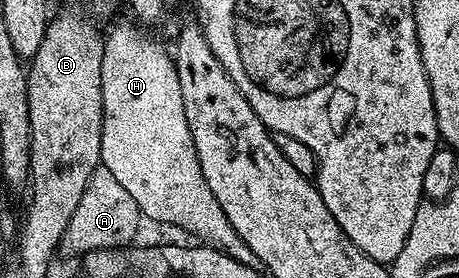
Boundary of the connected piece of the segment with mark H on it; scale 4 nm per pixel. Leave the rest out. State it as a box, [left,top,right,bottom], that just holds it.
[101,22,245,250]

